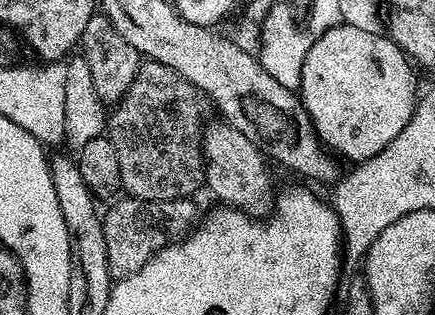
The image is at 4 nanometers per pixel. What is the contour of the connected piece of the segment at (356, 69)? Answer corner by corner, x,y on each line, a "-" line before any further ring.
343,22
328,29
311,45
303,63
299,96
321,142
327,145
330,152
338,156
346,155
350,164
356,165
375,157
375,153
383,153
383,149
387,149
399,133
403,133
407,121
411,121
419,98
413,71
415,67
409,56
401,52
399,45
395,45
388,34
367,33

